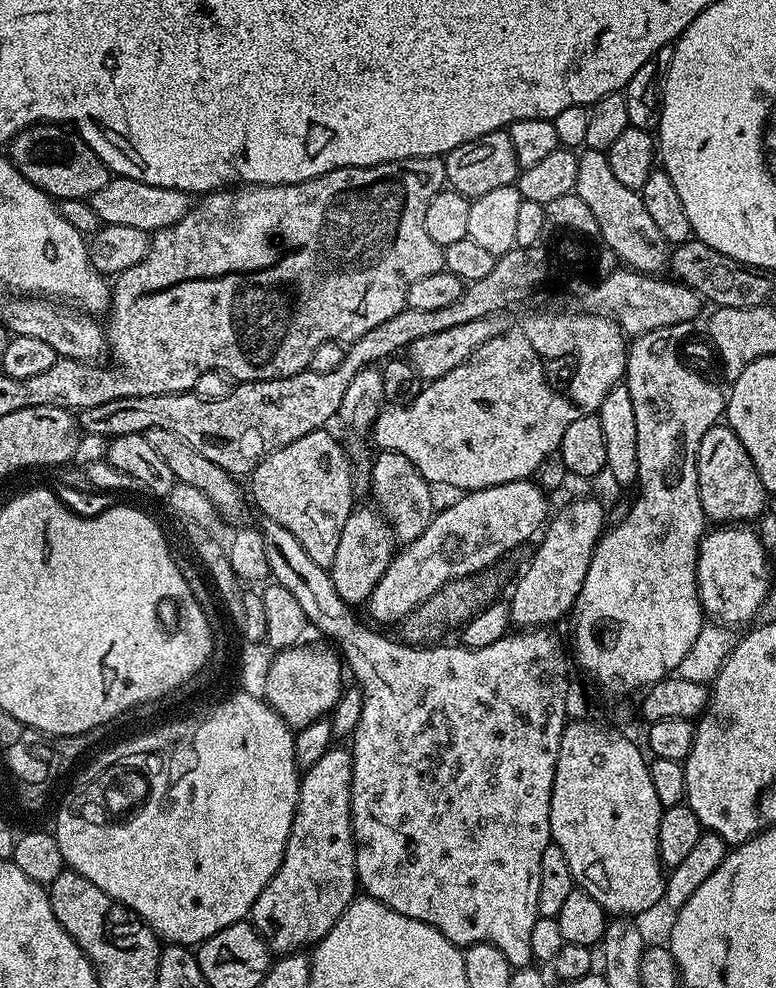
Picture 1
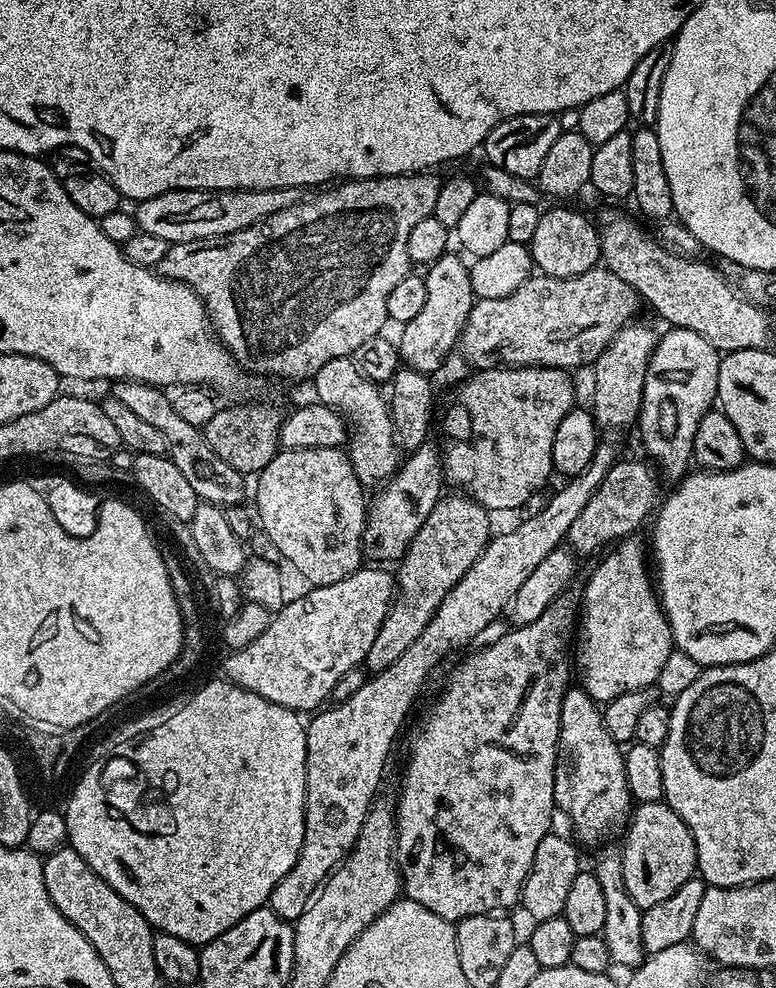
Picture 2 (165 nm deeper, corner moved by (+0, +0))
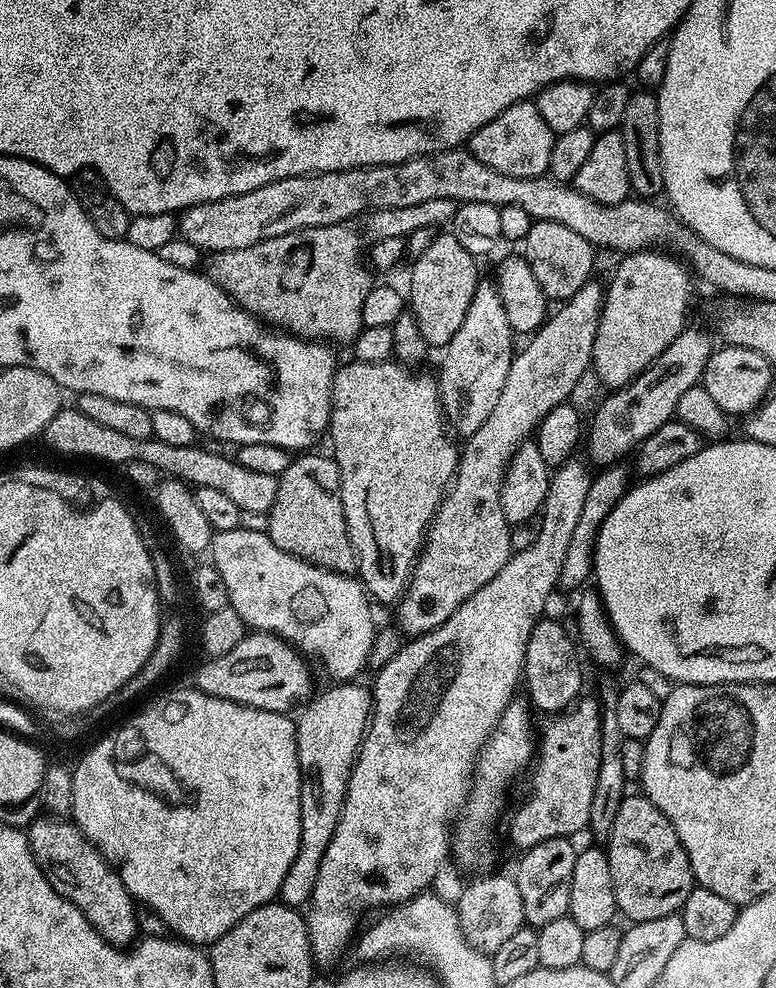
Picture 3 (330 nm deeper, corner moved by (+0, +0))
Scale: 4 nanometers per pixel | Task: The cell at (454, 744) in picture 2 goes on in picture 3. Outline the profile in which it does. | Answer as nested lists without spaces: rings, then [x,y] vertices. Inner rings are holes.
[[[513,698],[512,701],[506,706],[506,710],[502,714],[502,718],[498,723],[496,723],[495,730],[490,734],[490,738],[484,744],[484,749],[480,751],[480,755],[476,758],[476,770],[472,777],[472,788],[468,792],[468,800],[465,802],[463,808],[460,809],[460,815],[458,819],[455,821],[454,827],[450,833],[450,852],[451,855],[454,857],[456,856],[456,860],[458,863],[461,864],[464,868],[480,868],[476,870],[488,870],[488,868],[492,864],[492,826],[495,824],[496,819],[500,816],[500,810],[504,806],[504,791],[508,788],[508,780],[512,780],[515,778],[516,775],[519,774],[520,771],[523,770],[524,767],[527,769],[529,765],[533,763],[534,757],[538,751],[538,736],[537,733],[534,731],[534,724],[532,728],[532,716],[534,717],[533,709],[530,707],[529,701],[527,699],[522,698]]]

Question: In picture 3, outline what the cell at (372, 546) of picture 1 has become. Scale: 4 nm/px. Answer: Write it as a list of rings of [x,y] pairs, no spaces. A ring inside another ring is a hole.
[[[488,278],[481,279],[480,286],[474,294],[474,302],[470,302],[470,310],[466,310],[466,322],[458,326],[458,334],[450,338],[450,342],[444,345],[440,360],[440,372],[438,371],[438,383],[440,385],[440,404],[444,407],[444,415],[461,432],[461,437],[467,438],[486,422],[490,410],[494,410],[498,397],[502,395],[502,386],[506,386],[506,374],[510,374],[510,366],[514,355],[512,348],[514,333],[510,321],[506,319],[506,310],[502,310],[502,298],[498,294],[493,281]]]

